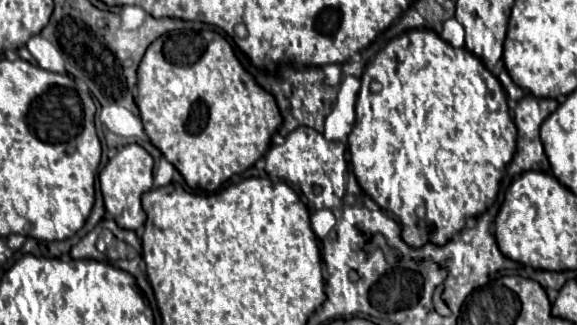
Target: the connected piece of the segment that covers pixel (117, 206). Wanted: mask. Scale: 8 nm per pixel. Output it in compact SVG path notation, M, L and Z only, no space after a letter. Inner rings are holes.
M126 145L122 147L116 157L108 161L108 165L100 173L100 189L104 195L104 205L106 211L110 211L116 219L116 223L124 229L140 229L146 223L146 211L142 209L142 195L152 189L152 165L154 159L152 155L142 147L142 145Z

